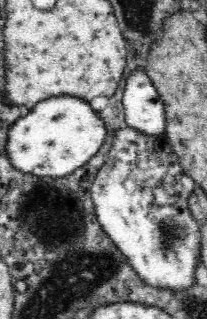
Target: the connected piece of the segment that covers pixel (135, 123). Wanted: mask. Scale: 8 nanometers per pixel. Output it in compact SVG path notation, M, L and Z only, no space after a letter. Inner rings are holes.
M135 72L123 93L124 118L126 126L147 136L164 138L166 134L163 102L159 100L153 84L143 72Z

